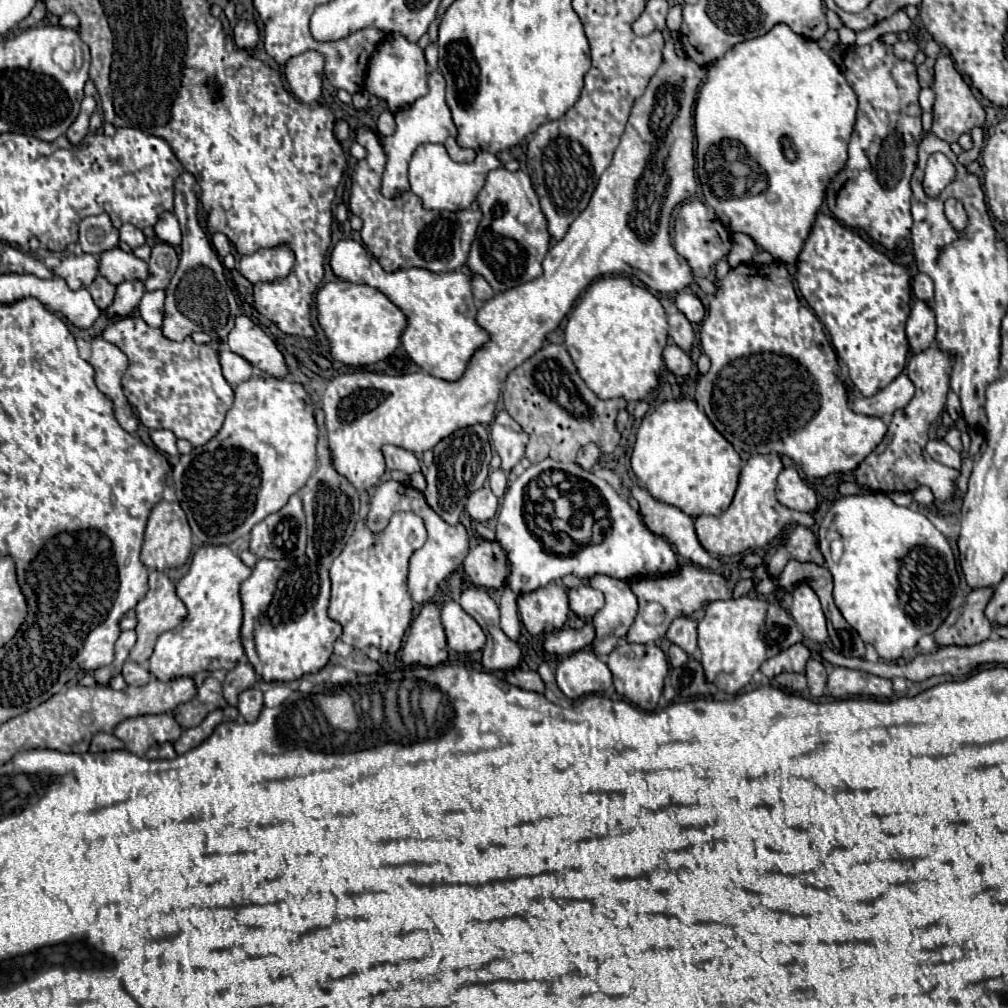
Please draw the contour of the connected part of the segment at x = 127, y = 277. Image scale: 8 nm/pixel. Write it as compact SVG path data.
M110 249L100 255L100 275L112 285L120 285L122 281L146 281L148 263L122 249Z

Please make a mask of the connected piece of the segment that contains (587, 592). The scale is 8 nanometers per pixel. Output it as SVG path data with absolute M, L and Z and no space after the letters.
M580 585L568 589L568 603L580 619L590 619L604 605L604 595L590 585Z

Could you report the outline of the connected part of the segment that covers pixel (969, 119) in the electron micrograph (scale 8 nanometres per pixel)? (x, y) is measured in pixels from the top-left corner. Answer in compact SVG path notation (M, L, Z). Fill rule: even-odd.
M940 55L936 65L934 65L934 93L936 93L936 103L934 103L934 125L932 125L932 133L940 139L944 139L946 143L954 143L958 141L958 137L962 133L972 131L978 125L984 125L986 113L980 105L980 101L972 95L970 87L966 85L966 81L962 79L962 75L956 71L954 61L948 55Z

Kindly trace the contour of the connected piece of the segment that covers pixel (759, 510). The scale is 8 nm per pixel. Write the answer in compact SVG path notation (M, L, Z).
M778 453L752 455L746 461L746 465L740 471L740 483L730 507L718 517L700 515L696 519L696 535L708 553L718 557L738 555L748 549L764 547L784 529L784 525L799 524L805 527L814 525L814 519L809 513L790 511L788 507L782 507L776 501L776 477L782 469L784 465Z

